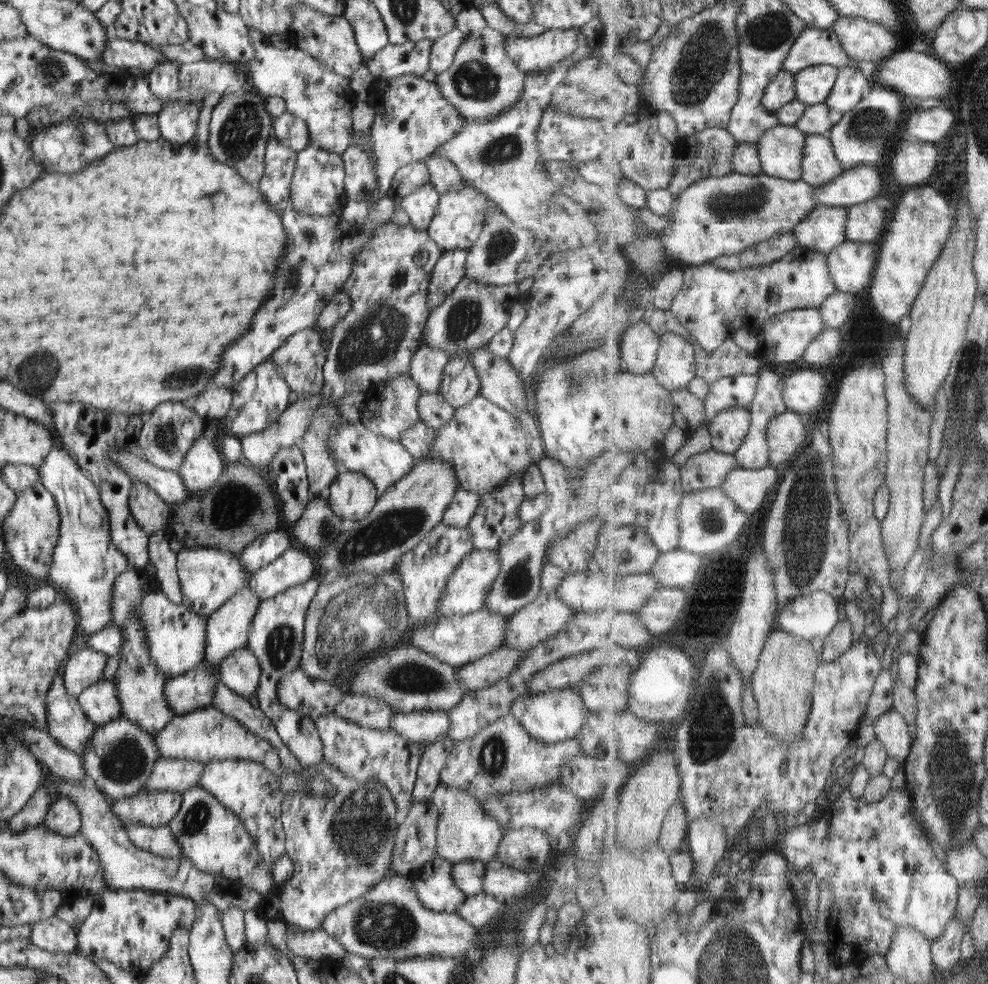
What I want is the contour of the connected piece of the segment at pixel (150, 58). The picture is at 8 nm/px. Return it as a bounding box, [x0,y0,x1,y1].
[103,38,169,74]

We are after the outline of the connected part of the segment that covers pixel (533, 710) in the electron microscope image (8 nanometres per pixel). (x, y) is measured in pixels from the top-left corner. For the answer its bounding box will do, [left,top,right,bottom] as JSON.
[510,689,589,743]

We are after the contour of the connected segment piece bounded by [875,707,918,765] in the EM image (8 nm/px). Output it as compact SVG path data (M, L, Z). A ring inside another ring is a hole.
M895 707L879 718L875 724L877 737L888 747L891 757L907 764L912 755L915 742L918 740L915 730L908 723L908 718Z

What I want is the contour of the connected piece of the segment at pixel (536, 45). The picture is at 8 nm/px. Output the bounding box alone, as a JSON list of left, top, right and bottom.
[506,28,583,73]

